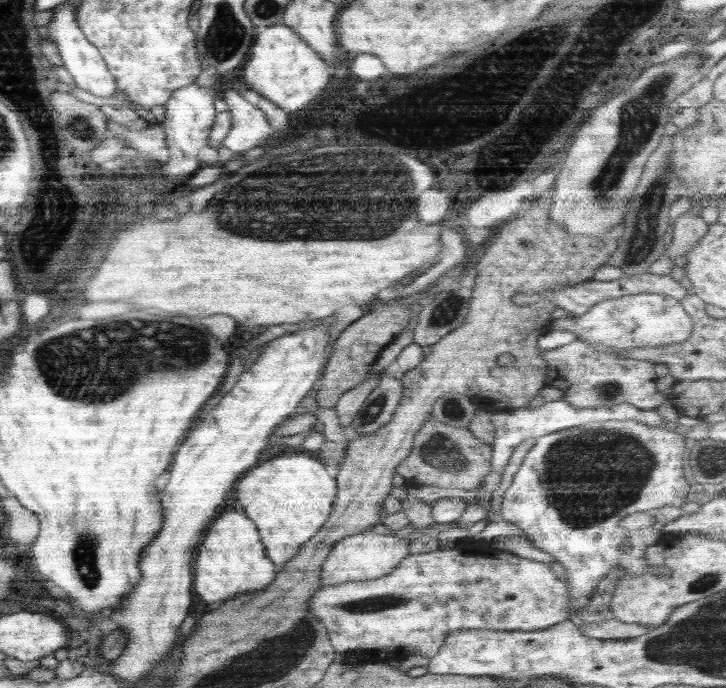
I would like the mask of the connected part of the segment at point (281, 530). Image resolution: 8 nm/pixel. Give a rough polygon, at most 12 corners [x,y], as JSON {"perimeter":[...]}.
{"perimeter":[[307,451],[256,463],[234,497],[282,566],[322,528],[338,483]]}

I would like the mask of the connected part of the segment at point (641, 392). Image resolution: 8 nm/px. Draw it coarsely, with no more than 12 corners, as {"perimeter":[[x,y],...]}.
{"perimeter":[[576,339],[541,352],[545,386],[576,408],[628,403],[666,422],[655,364]]}

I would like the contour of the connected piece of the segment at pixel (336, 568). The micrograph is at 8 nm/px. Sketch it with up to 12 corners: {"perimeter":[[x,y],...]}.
{"perimeter":[[374,528],[336,542],[322,586],[371,581],[410,556],[409,537]]}

